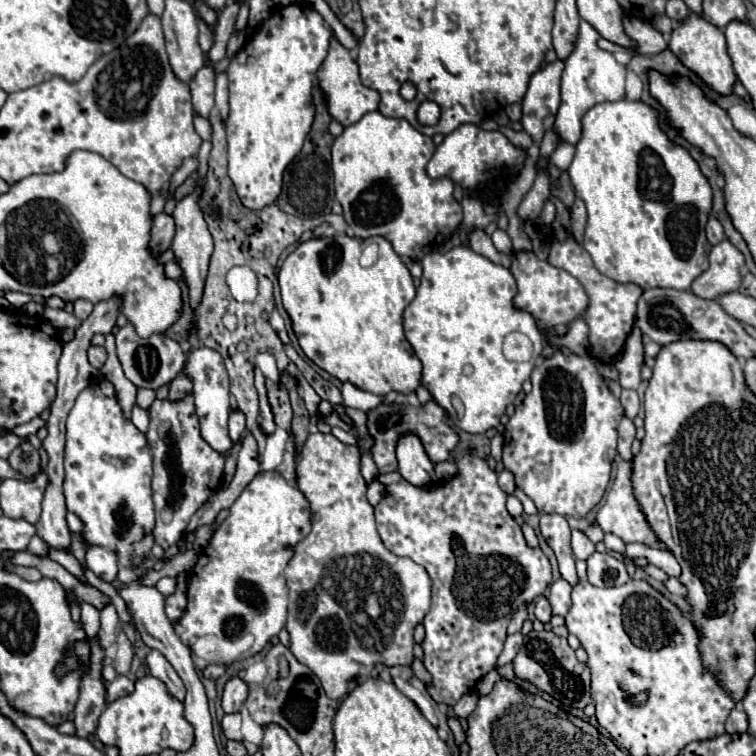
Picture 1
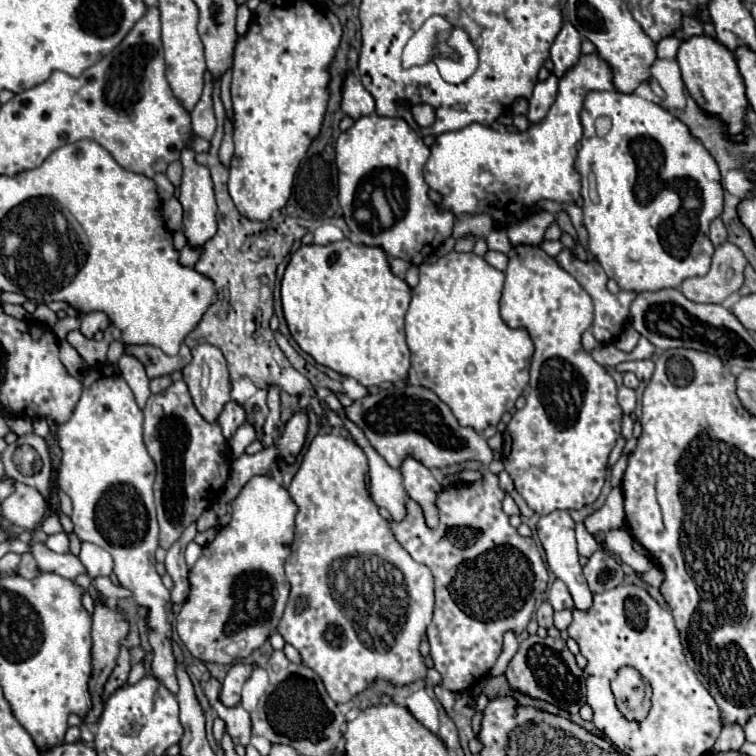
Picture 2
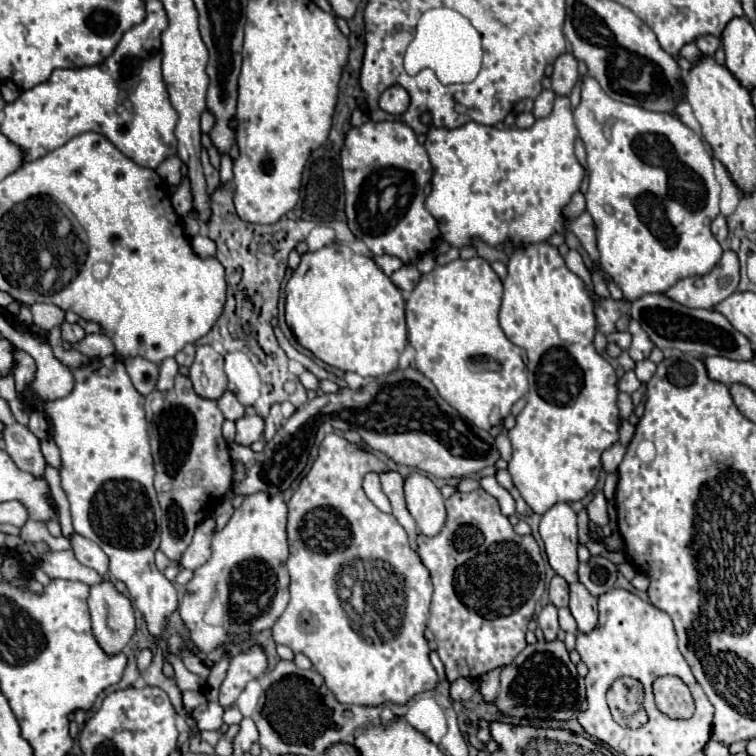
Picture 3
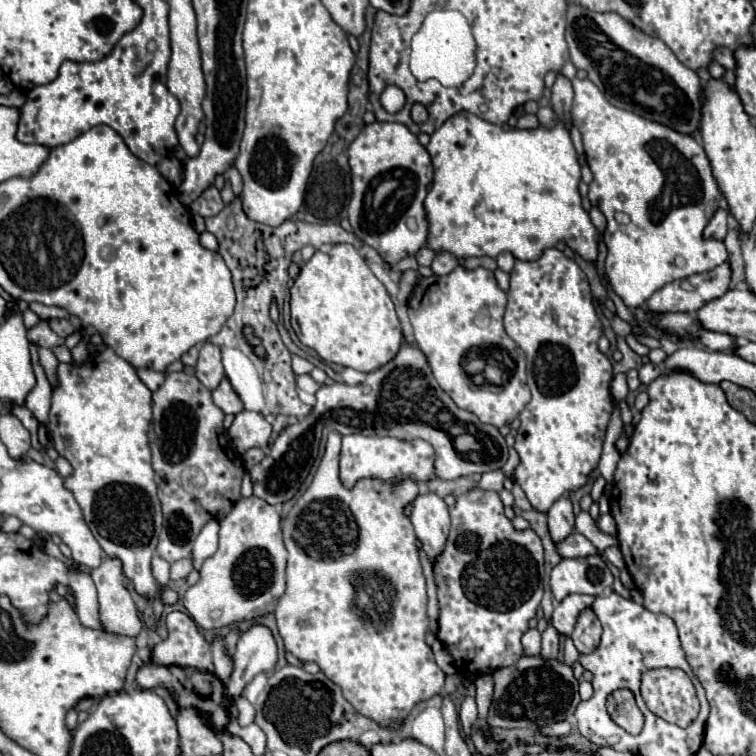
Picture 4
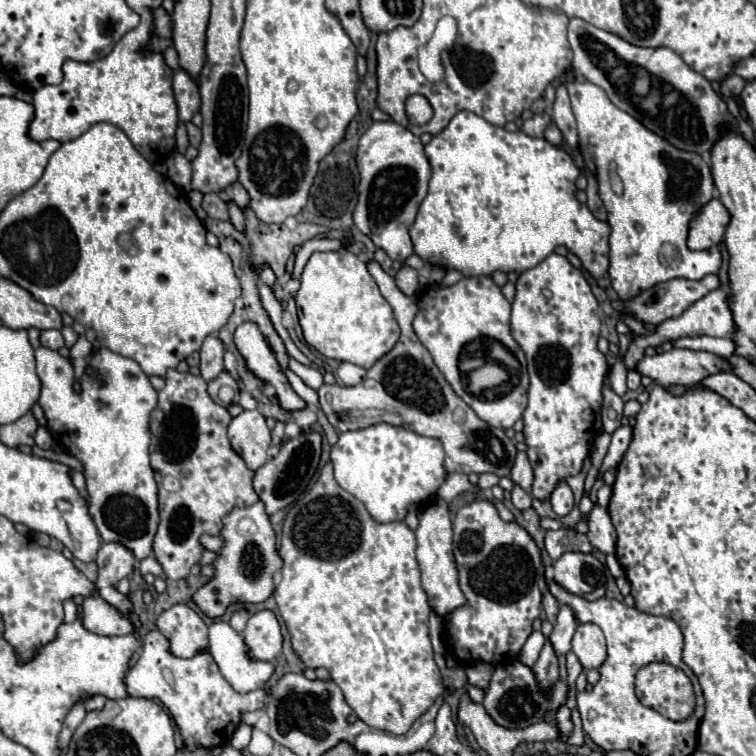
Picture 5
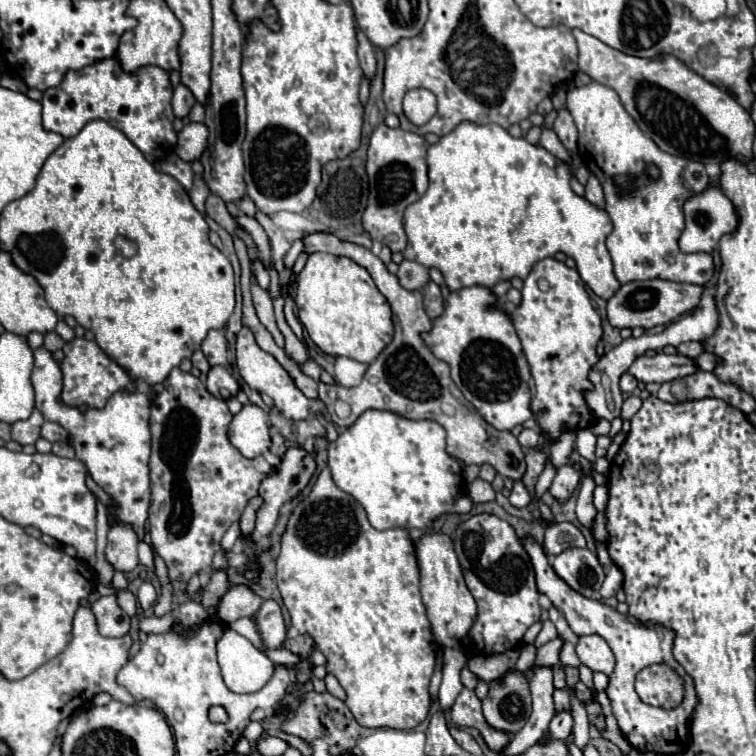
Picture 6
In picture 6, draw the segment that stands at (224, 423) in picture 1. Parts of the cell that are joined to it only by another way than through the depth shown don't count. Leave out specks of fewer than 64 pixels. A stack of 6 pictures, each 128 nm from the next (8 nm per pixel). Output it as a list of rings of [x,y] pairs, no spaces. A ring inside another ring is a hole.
[[[224,328],[208,332],[206,340],[202,342],[202,352],[208,358],[210,366],[226,364],[226,334],[224,334]]]

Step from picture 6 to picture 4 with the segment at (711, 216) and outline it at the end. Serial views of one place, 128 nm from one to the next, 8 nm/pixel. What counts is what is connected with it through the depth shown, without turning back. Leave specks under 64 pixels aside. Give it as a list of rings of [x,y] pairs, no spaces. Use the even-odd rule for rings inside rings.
[[[718,208],[716,214],[712,216],[712,220],[708,222],[708,226],[704,228],[702,236],[704,238],[714,238],[714,240],[724,240],[724,236],[726,236],[726,218],[728,218],[728,210]]]

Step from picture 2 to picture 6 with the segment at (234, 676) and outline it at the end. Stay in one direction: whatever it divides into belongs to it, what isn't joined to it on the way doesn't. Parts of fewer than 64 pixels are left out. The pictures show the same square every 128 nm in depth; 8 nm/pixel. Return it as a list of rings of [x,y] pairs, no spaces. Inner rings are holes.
[[[264,600],[256,616],[256,626],[260,630],[262,642],[268,648],[280,648],[286,640],[286,624],[282,618],[282,610],[274,600]]]

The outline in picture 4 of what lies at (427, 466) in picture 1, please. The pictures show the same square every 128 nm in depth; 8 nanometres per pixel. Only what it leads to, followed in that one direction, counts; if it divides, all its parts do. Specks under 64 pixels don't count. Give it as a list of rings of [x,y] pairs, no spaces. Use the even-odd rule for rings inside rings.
[[[430,492],[420,494],[414,498],[412,508],[412,524],[416,530],[416,538],[422,544],[422,550],[426,552],[428,560],[434,564],[434,560],[444,552],[444,544],[448,540],[450,532],[450,516],[446,502]]]

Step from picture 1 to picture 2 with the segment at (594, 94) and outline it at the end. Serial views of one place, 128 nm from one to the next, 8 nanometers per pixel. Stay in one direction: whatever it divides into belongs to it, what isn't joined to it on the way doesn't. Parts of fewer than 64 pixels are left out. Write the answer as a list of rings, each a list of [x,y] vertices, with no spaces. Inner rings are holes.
[[[596,54],[580,56],[578,64],[560,80],[558,98],[548,110],[548,116],[538,124],[532,124],[526,132],[498,132],[482,124],[470,124],[462,130],[440,134],[430,146],[430,158],[424,170],[426,184],[442,196],[438,204],[440,212],[452,212],[454,216],[488,214],[496,228],[506,228],[508,224],[534,214],[536,204],[542,200],[576,202],[580,198],[580,172],[576,172],[576,144],[582,138],[580,110],[584,96],[590,90],[612,90],[612,72]]]

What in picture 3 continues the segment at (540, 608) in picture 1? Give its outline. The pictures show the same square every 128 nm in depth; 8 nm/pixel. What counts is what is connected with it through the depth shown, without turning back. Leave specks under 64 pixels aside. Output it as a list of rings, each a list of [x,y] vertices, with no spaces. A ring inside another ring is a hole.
[[[548,604],[548,606],[542,608],[542,612],[540,612],[540,616],[538,616],[538,626],[540,626],[542,632],[544,632],[544,640],[546,640],[546,642],[556,640],[556,634],[558,634],[558,630],[560,630],[560,626],[558,626],[558,614],[556,614],[556,612],[558,612],[556,606],[554,606],[554,604]]]

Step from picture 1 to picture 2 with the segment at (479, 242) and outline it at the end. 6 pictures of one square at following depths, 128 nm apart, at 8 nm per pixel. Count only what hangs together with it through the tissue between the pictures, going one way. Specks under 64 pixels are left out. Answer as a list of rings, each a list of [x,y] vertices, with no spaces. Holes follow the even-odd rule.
[[[488,252],[488,254],[486,254],[486,262],[488,262],[490,266],[494,266],[496,270],[504,272],[504,270],[506,270],[506,264],[508,264],[508,256],[506,256],[506,254],[500,254],[500,252]]]

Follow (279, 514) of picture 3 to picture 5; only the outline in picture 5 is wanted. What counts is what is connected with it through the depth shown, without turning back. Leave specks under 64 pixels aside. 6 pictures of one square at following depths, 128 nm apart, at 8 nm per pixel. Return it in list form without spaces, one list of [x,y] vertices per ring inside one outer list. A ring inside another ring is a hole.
[[[262,502],[246,508],[234,508],[224,518],[222,528],[224,548],[214,562],[214,578],[194,594],[194,602],[210,616],[220,618],[232,602],[264,602],[274,592],[274,572],[282,568],[282,560],[276,552],[276,534]]]

